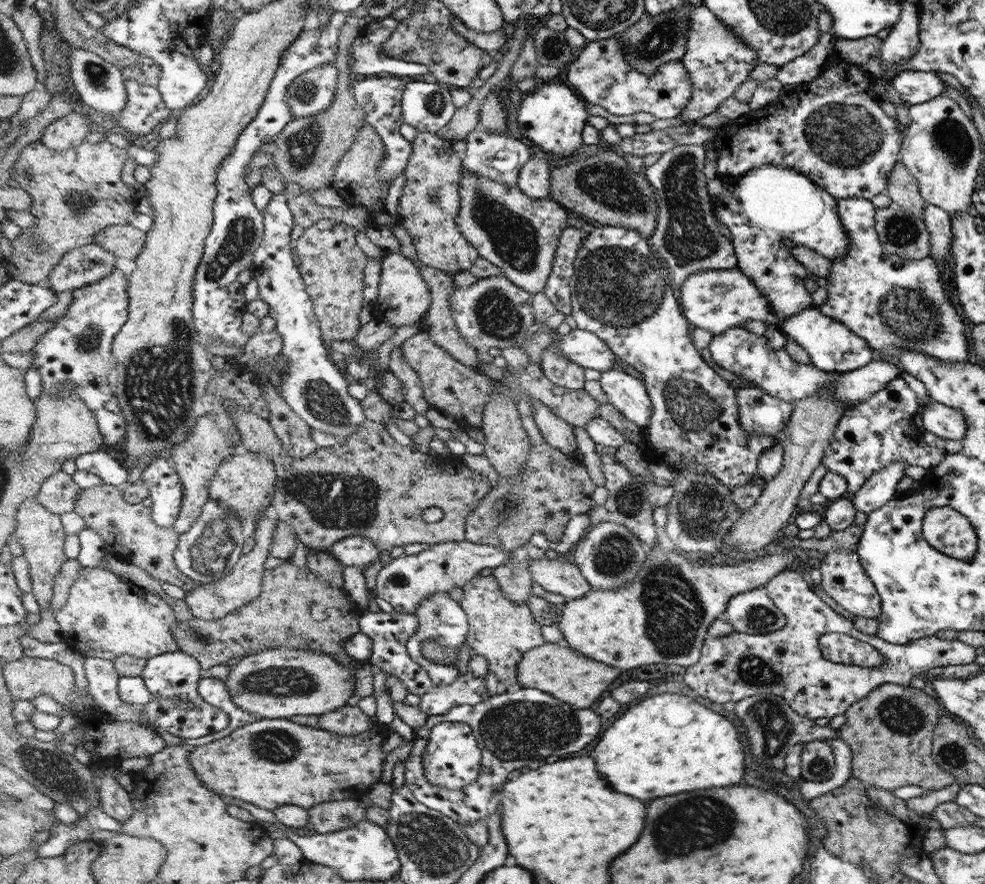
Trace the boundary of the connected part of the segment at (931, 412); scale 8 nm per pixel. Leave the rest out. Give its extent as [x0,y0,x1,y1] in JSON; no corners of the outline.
[920,401,968,441]

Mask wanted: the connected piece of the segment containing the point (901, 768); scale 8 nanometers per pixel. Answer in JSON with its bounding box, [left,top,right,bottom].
[839,683,956,790]

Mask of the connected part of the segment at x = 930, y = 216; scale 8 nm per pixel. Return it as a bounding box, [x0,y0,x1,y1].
[922,204,953,263]

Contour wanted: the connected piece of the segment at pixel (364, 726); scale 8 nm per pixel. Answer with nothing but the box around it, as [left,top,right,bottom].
[318,705,372,736]

